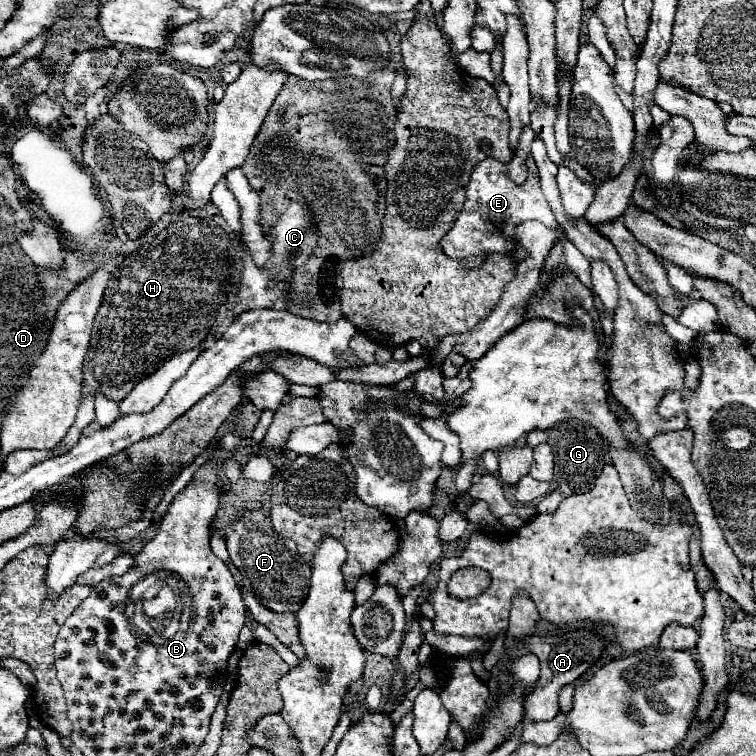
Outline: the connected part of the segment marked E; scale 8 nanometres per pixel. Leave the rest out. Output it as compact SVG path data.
M528 155L526 157L526 169L528 169L528 179L524 185L516 185L508 179L508 167L496 159L486 157L480 161L470 177L470 185L466 189L466 201L464 207L454 221L452 229L442 237L440 245L444 253L456 261L462 261L466 269L476 269L480 267L486 257L491 253L500 253L512 256L517 245L515 240L516 227L528 219L538 219L542 221L548 229L556 229L556 217L548 207L548 201L540 189L538 181L538 169L534 159Z

